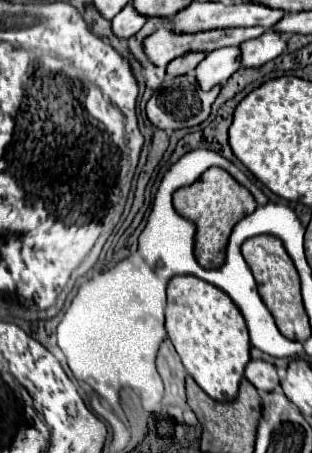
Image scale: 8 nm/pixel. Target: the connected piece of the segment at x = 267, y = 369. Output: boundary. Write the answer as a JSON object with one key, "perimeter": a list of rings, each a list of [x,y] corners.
{"perimeter":[[[250,360],[250,364],[246,366],[246,378],[256,386],[258,392],[272,392],[280,386],[274,366],[264,360]]]}

